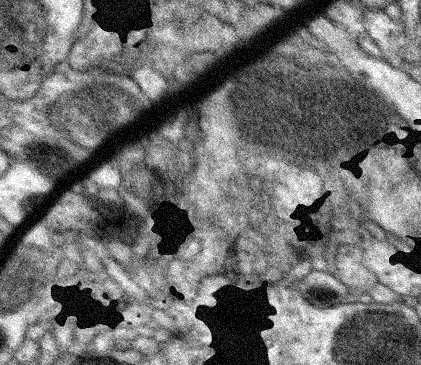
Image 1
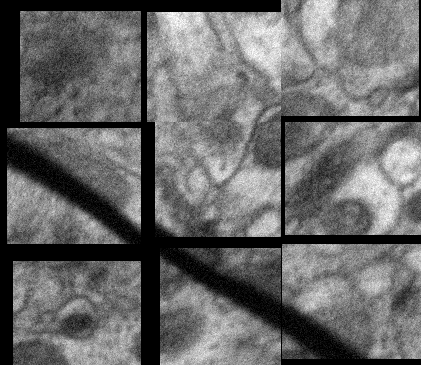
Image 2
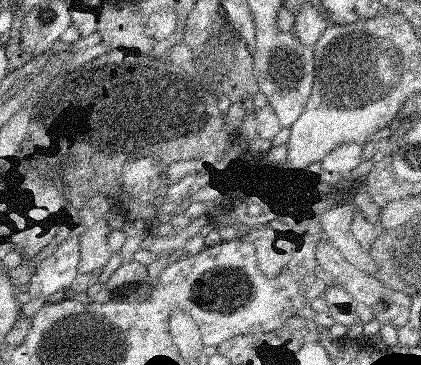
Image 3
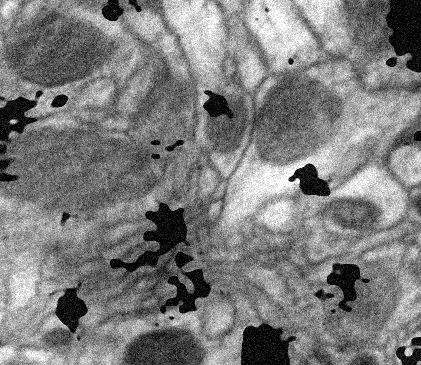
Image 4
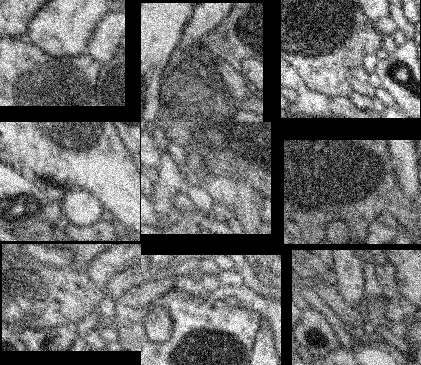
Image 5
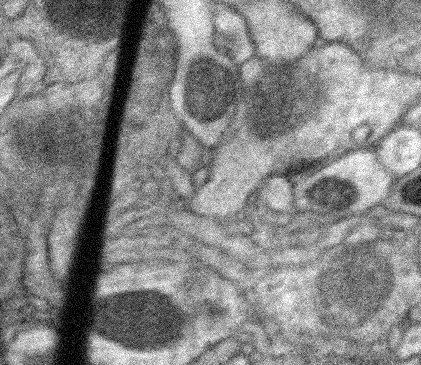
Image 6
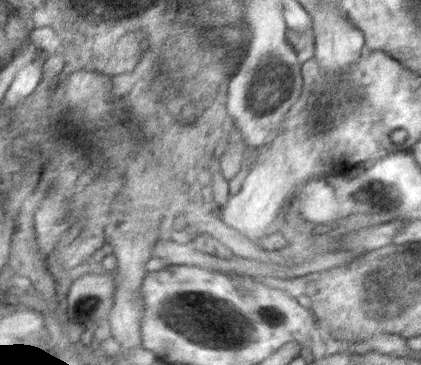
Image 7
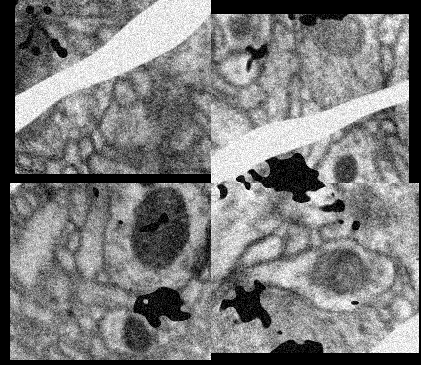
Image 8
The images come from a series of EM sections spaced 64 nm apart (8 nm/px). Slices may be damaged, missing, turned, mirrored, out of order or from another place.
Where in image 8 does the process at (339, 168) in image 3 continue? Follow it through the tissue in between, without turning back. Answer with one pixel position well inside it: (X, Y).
(240, 69)

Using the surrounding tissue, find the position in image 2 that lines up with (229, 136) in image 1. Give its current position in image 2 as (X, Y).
(132, 207)

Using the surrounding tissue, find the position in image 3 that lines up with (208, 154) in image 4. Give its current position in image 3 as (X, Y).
(266, 98)

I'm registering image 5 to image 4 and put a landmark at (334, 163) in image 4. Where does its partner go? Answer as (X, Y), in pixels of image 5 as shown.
(31, 158)

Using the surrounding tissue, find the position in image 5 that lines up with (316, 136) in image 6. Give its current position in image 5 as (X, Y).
(41, 152)

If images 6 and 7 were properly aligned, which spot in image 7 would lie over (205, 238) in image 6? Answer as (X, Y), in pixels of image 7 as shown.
(240, 250)

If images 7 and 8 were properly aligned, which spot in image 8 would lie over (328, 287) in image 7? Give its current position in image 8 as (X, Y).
(320, 89)

